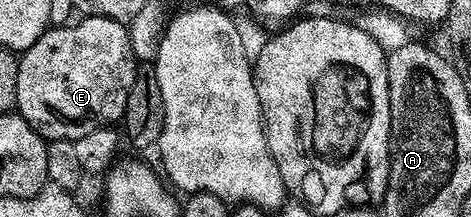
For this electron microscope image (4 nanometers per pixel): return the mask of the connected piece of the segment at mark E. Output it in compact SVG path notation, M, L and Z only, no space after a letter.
M90 17L67 27L52 27L30 49L19 56L16 111L46 141L75 140L99 127L116 125L124 118L126 97L138 74L138 62L131 51L128 28L106 17Z

